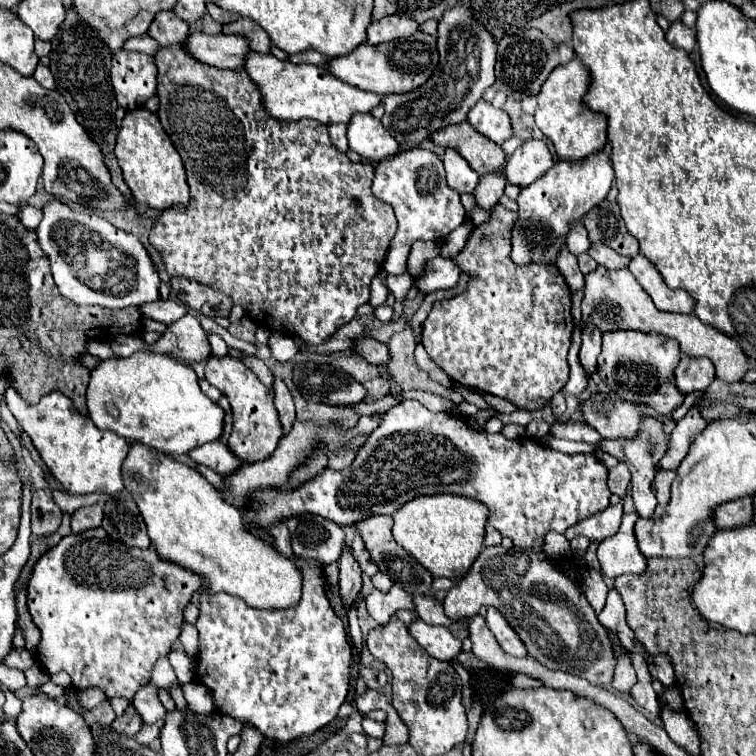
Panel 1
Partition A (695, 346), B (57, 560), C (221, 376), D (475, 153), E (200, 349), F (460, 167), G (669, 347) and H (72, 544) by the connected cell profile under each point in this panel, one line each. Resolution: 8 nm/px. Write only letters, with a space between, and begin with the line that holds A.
A
B H
C
D
E
F
G

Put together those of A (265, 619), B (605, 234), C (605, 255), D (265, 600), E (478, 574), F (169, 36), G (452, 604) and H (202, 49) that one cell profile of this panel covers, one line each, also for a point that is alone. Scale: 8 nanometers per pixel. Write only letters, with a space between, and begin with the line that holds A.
A
B
C
D
E G
F
H

